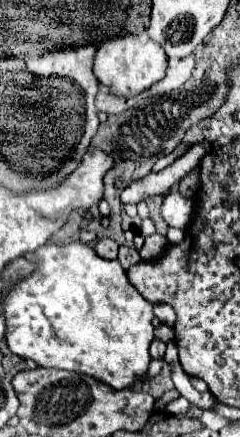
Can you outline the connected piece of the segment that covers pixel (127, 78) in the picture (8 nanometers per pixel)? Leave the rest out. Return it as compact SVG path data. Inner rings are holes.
M133 34L123 36L123 38L105 40L97 50L95 66L93 66L97 80L101 84L109 86L111 92L117 96L135 96L139 92L151 88L161 78L165 78L165 70L167 70L165 50L159 44L155 44L153 40L149 40L149 38L143 40Z

